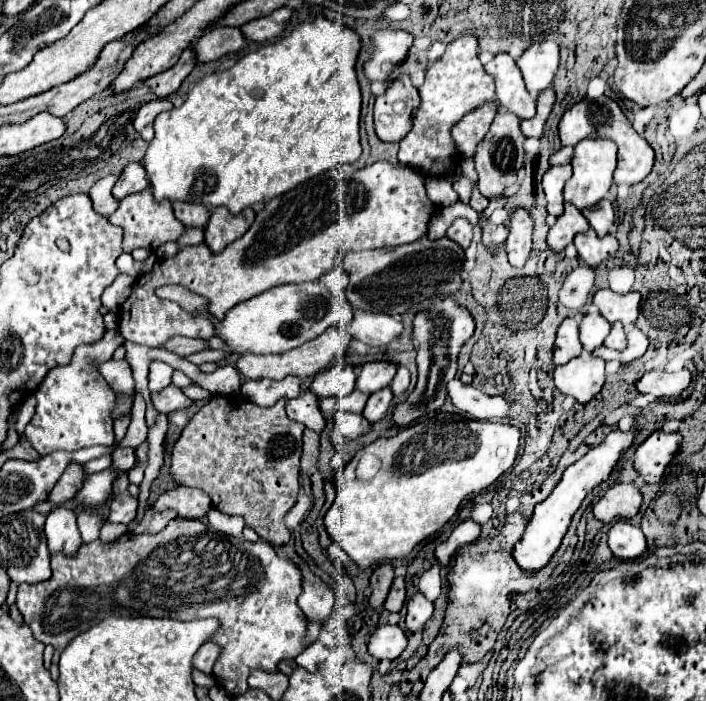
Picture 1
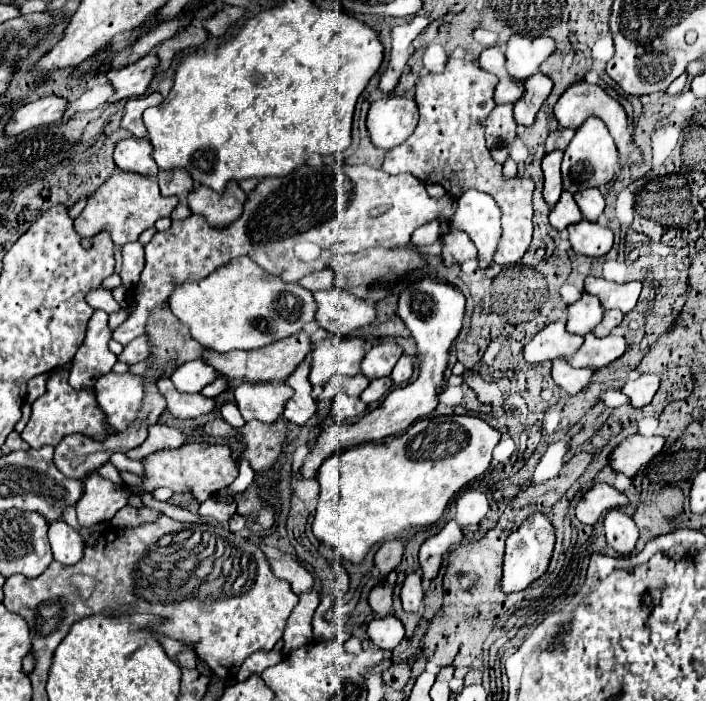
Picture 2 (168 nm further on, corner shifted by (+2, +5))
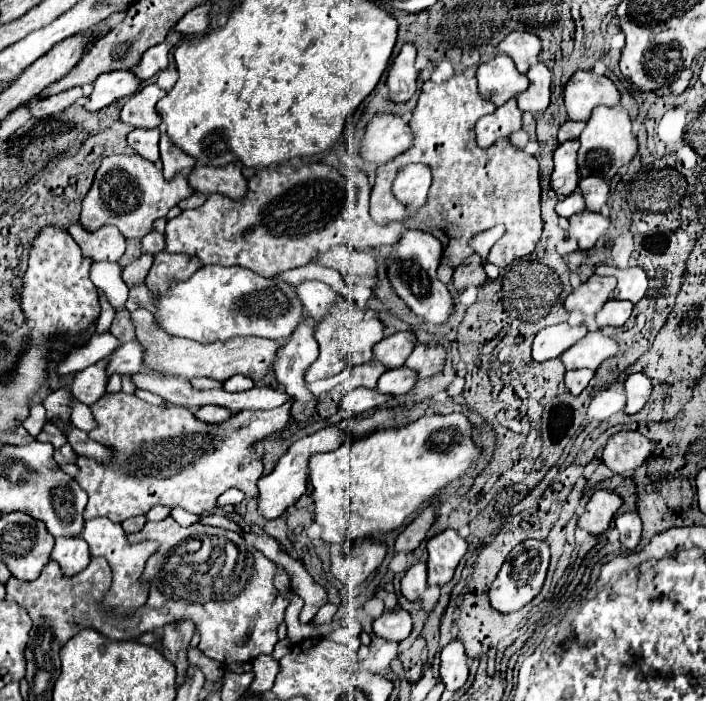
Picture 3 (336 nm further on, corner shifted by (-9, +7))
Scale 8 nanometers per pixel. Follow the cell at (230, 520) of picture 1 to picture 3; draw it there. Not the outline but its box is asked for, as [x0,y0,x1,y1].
[217,487,245,509]

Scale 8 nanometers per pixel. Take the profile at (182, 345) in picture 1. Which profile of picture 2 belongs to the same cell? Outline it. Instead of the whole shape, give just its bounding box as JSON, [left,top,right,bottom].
[118,337,150,365]

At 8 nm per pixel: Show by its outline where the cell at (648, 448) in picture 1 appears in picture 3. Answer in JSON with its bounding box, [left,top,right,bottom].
[601,431,655,473]

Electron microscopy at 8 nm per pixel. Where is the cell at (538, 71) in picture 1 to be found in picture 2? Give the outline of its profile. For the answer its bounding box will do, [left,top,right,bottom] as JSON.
[506,35,554,81]

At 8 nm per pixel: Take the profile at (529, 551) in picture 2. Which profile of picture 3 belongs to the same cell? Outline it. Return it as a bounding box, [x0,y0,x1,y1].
[489,539,551,613]

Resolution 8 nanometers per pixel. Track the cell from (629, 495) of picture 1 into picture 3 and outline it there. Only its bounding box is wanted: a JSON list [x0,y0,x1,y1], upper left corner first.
[579,489,623,535]

